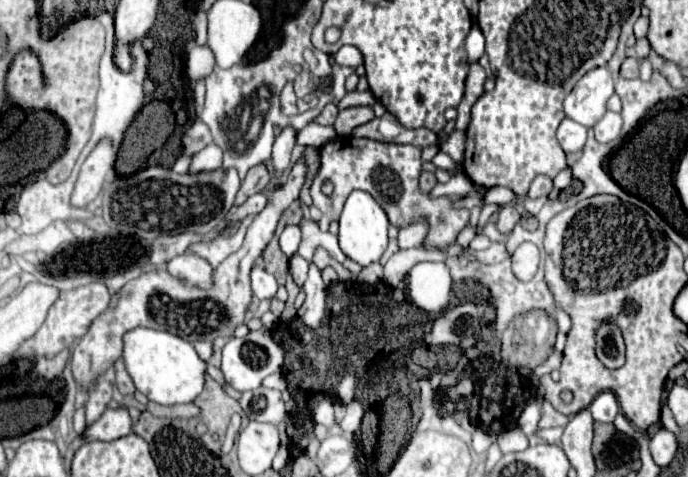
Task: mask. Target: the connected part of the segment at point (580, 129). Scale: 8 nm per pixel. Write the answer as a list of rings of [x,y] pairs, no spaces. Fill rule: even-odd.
[[[563,118],[563,122],[557,128],[557,140],[565,152],[577,152],[585,146],[587,128],[571,118]]]

